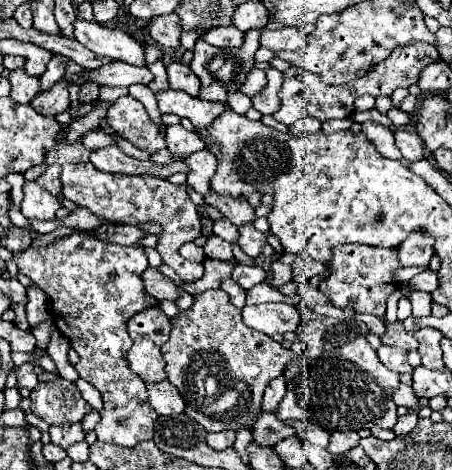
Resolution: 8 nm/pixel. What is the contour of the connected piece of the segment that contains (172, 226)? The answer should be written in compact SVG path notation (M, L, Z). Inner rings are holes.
M62 172L60 180L64 184L64 196L70 198L76 206L88 208L98 218L112 224L160 224L162 232L158 234L156 250L162 256L162 262L172 266L176 274L186 282L196 282L204 274L202 264L188 262L180 256L180 246L192 242L200 236L200 216L196 206L188 196L188 184L172 184L164 178L152 176L120 176L110 172Z

